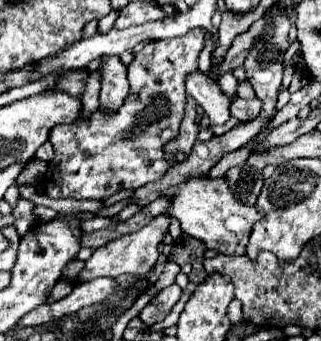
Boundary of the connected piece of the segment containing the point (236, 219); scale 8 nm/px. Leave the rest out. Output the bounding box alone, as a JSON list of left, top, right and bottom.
[161,176,259,256]

